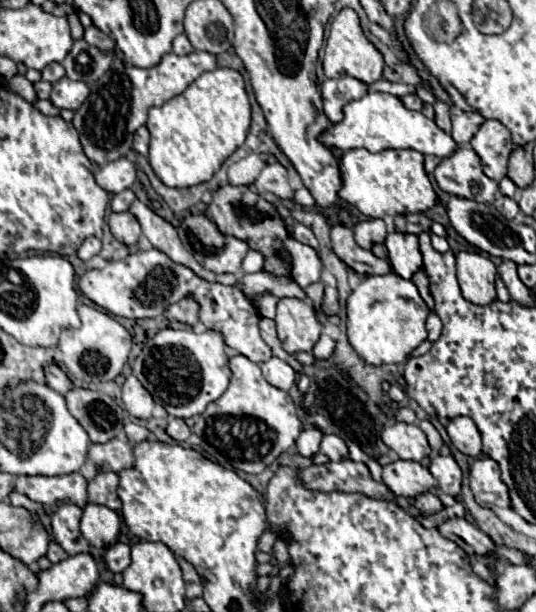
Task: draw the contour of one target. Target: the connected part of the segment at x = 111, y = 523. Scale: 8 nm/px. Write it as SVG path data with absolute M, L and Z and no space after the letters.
M86 504L80 530L92 546L104 548L116 544L116 538L120 534L120 524L122 524L120 516L114 510L100 504Z

